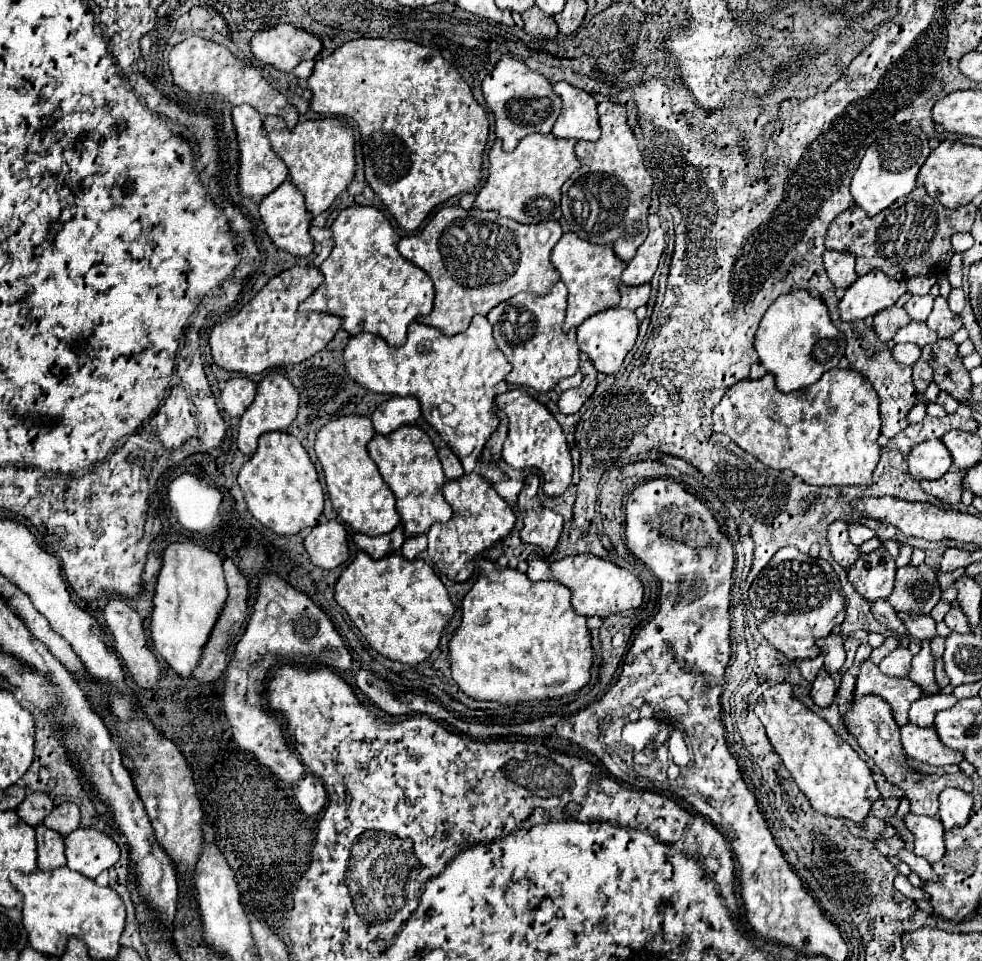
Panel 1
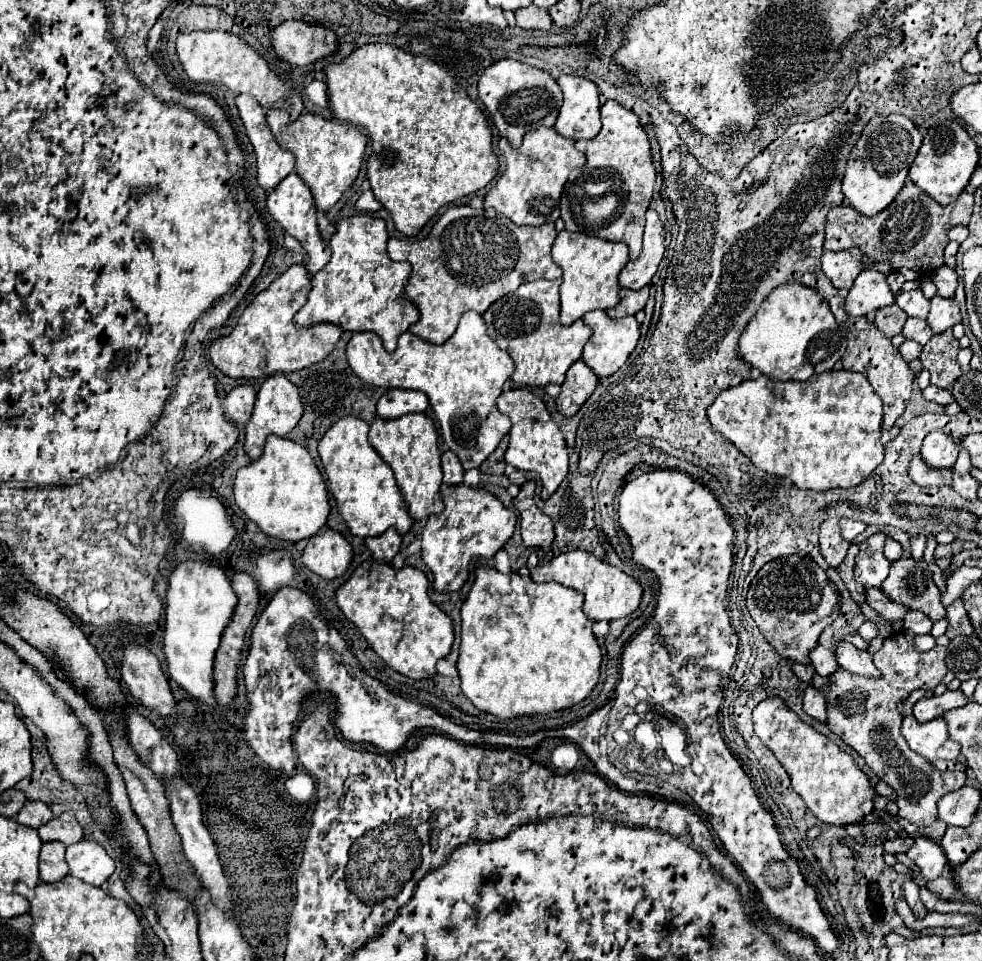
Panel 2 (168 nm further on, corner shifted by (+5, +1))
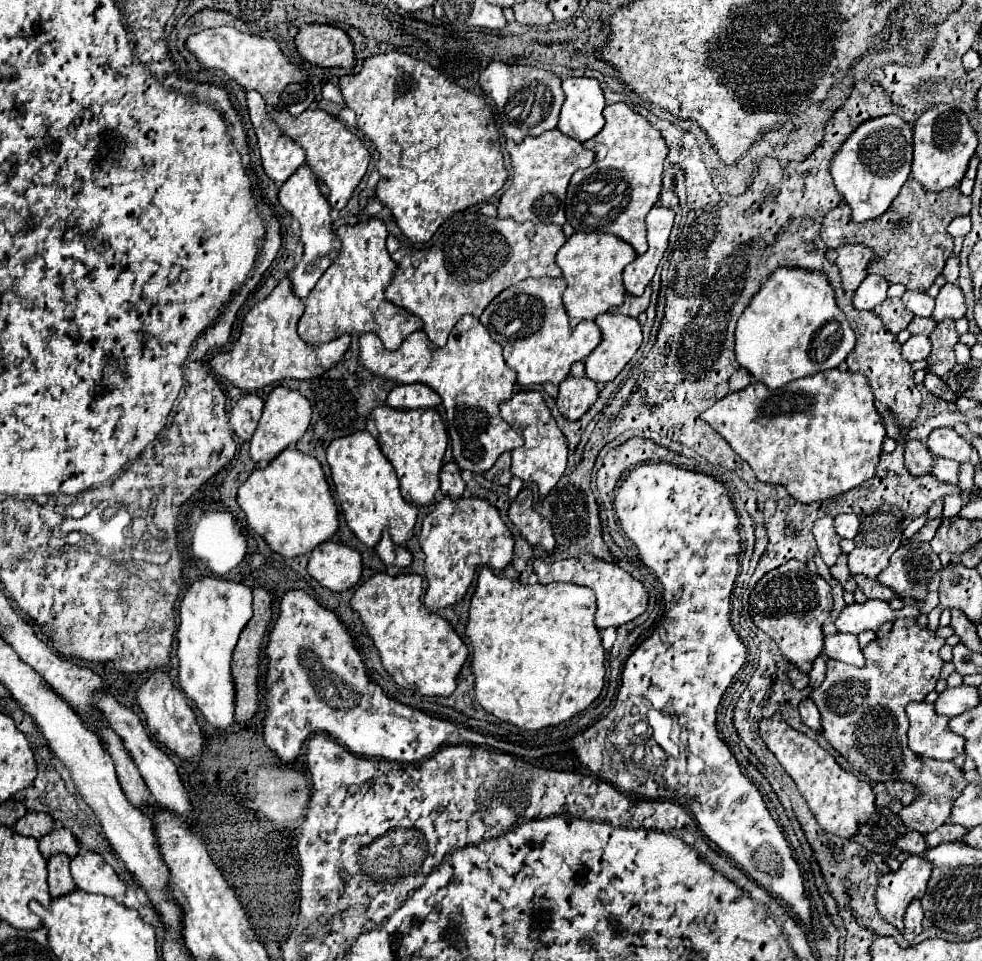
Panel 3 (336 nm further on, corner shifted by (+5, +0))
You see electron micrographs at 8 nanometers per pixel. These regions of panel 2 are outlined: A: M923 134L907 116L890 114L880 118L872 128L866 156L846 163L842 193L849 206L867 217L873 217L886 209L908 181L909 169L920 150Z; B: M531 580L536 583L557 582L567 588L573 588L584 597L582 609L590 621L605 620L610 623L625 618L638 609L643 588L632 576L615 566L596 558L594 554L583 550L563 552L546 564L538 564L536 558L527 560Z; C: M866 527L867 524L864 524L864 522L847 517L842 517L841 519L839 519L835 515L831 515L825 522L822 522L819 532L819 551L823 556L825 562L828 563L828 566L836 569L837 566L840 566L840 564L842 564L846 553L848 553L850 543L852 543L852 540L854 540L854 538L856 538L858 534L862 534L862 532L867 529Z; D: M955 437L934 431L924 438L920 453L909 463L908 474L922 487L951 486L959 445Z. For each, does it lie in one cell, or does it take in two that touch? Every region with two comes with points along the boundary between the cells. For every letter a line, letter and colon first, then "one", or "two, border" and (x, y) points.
A: one
B: one
C: two, border (839, 519), (840, 534), (849, 543)
D: two, border (919, 453), (919, 456), (928, 465), (936, 468), (947, 467), (952, 469)

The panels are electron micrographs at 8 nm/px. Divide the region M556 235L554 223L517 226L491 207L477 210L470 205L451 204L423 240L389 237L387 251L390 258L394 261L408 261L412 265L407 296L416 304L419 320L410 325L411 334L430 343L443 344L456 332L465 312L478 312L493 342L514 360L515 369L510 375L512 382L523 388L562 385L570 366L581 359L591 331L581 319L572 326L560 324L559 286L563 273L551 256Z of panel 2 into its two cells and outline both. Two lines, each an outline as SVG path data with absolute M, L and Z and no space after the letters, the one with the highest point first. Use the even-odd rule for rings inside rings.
M451 204L423 240L389 237L390 258L412 265L407 296L416 304L419 320L410 325L411 334L443 344L456 332L465 312L482 314L498 298L526 282L563 276L551 256L556 235L554 223L517 226L491 207L477 210Z
M562 278L553 280L538 279L532 282L526 282L515 290L505 294L502 298L498 298L493 302L487 310L482 313L483 321L485 321L488 335L496 342L500 349L514 360L515 369L510 375L510 380L515 382L523 388L531 387L545 387L547 384L562 385L566 379L566 373L574 362L581 359L583 348L587 341L589 341L591 331L585 322L581 319L572 326L562 326L560 324L560 297L559 286L562 283Z

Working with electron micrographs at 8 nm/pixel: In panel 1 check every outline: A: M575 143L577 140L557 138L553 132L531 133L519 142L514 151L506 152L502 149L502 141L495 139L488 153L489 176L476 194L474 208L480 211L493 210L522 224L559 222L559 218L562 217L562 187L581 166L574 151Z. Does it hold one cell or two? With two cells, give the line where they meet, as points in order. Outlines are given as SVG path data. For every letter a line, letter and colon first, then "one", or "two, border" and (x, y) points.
A: one

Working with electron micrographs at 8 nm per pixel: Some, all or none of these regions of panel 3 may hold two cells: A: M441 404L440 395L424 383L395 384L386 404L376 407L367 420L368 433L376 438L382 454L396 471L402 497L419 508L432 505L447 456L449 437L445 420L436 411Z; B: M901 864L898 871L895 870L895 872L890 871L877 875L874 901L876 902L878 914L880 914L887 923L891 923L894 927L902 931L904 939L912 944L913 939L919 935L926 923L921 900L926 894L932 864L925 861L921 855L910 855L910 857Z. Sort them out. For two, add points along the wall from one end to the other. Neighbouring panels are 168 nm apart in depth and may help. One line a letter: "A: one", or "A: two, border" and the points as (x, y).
A: two, border (385, 404), (394, 408), (435, 408)
B: two, border (920, 900), (913, 899), (907, 905), (903, 915), (903, 930)

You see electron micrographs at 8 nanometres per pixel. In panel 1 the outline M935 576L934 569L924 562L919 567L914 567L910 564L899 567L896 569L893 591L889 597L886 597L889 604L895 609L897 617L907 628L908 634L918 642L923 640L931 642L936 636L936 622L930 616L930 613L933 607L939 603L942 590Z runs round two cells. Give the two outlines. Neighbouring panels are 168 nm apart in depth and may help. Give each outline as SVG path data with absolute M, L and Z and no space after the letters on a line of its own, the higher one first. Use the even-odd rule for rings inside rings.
M924 562L919 567L909 564L897 568L894 588L887 601L895 612L930 615L942 594L935 576L934 569Z
M896 612L896 614L907 628L908 634L918 642L923 640L931 642L936 636L936 622L930 615L905 614L905 612Z

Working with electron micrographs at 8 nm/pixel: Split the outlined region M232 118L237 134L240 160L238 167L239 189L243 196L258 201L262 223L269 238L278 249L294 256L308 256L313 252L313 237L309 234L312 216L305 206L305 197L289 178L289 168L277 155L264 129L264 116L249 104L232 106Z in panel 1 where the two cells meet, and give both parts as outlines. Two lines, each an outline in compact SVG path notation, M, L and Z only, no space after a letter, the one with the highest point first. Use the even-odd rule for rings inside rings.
M249 104L232 106L232 118L240 153L238 167L240 193L259 202L288 179L289 168L283 162L283 158L272 149L264 129L264 116L261 116L255 107Z
M289 177L275 191L260 200L257 208L269 238L278 249L285 250L294 256L308 256L313 252L313 237L309 234L313 217L307 211L303 193L296 189Z

